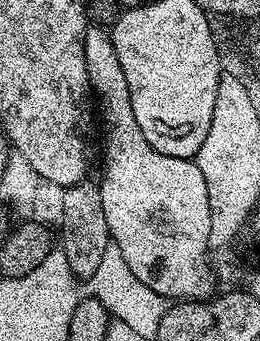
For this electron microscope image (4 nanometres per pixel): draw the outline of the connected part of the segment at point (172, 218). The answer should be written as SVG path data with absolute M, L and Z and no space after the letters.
M88 25L85 32L85 68L89 72L89 80L91 81L91 89L103 101L103 114L101 110L101 122L107 125L107 143L103 146L103 179L98 179L97 185L101 194L101 205L104 208L105 219L108 225L110 241L115 242L117 248L120 249L121 256L124 257L125 264L129 266L131 272L136 276L137 280L148 285L153 292L159 293L166 300L207 300L216 293L217 282L213 277L212 263L209 261L209 220L211 219L211 209L209 208L209 188L205 188L205 176L201 176L201 168L192 159L178 158L177 156L165 156L161 152L157 152L149 144L149 140L145 140L145 136L141 132L141 128L137 124L137 116L133 116L133 108L129 100L129 83L125 80L125 72L121 72L121 64L117 61L117 48L113 48L113 40L110 33L104 27Z

